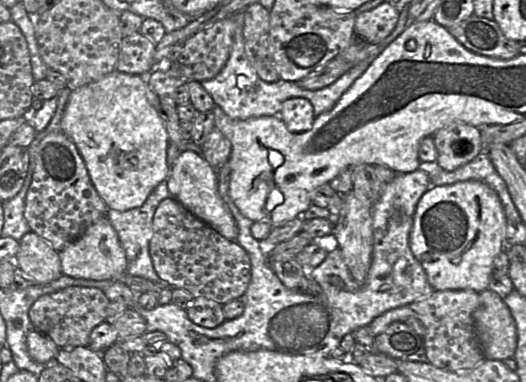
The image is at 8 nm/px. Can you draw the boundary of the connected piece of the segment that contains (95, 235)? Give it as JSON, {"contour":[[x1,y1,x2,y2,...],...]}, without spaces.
{"contour":[[106,217,89,226,75,241,59,251,62,275,85,280,116,279,127,270,127,258,116,231]]}

